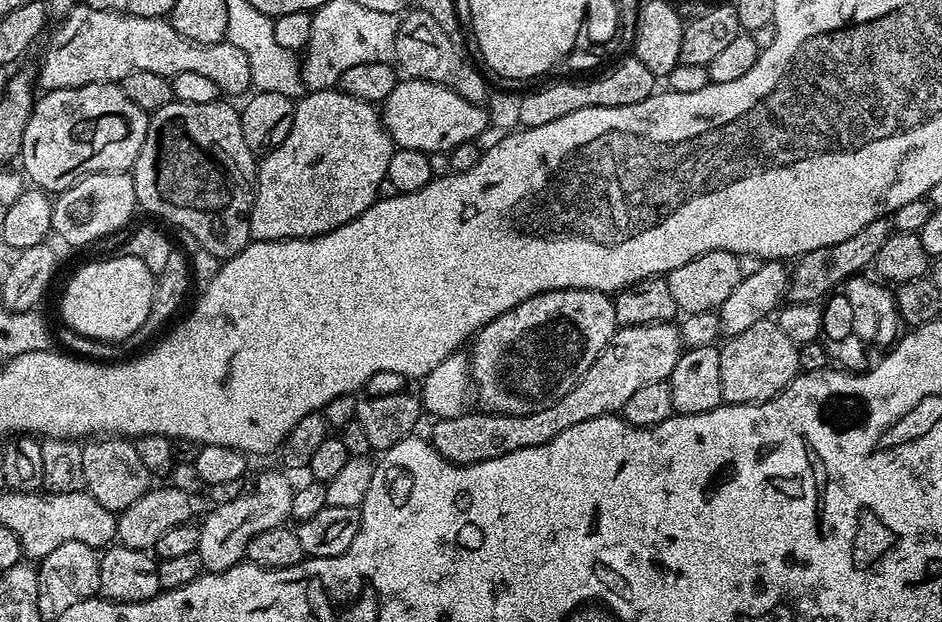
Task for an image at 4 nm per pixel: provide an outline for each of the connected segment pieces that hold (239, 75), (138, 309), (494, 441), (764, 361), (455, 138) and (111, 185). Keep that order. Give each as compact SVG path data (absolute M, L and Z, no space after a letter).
M77 6L59 21L56 33L48 40L44 48L44 57L40 60L38 84L41 89L53 92L63 88L77 88L87 84L107 84L125 80L128 75L138 70L150 70L150 74L162 74L171 78L174 74L183 74L191 70L194 74L203 74L218 86L221 93L236 96L239 92L247 93L252 88L250 61L238 46L229 44L199 44L182 38L178 30L167 19L159 16L128 16L125 12L103 12L97 8Z
M113 254L109 260L96 260L93 264L84 264L68 280L64 288L64 297L60 300L60 316L63 323L80 336L88 336L91 340L107 340L117 342L127 336L139 333L146 322L146 314L150 314L150 306L154 302L156 276L147 269L146 263L138 258Z
M675 323L617 327L602 354L598 354L594 366L590 366L590 370L578 378L574 390L562 394L554 406L534 410L534 414L465 410L460 416L437 419L433 423L436 425L430 433L432 445L451 464L463 465L502 458L502 454L514 454L514 450L526 450L526 446L542 446L542 442L558 438L562 430L570 430L570 426L578 426L578 422L619 413L642 386L659 380L667 381L681 353L680 330Z
M769 318L725 339L720 348L722 400L726 404L761 404L772 400L800 372L799 347Z
M411 78L397 79L394 90L382 102L382 123L396 148L419 152L452 151L454 146L473 143L490 123L484 104L466 102L444 84Z
M99 172L75 180L52 201L52 230L68 244L92 244L124 228L138 212L134 182L128 172Z

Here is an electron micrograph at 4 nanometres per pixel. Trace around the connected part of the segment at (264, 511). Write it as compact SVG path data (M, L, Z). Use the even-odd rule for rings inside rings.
M283 471L280 472L262 473L249 492L247 489L230 502L215 505L212 513L204 521L199 521L200 537L195 551L202 558L205 572L221 572L241 563L247 557L248 543L254 537L266 530L281 527L291 517L290 502L294 484L283 476Z

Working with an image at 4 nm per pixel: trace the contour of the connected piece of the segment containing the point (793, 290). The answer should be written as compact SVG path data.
M887 219L875 220L870 222L870 226L858 230L858 234L846 238L846 242L818 250L810 250L804 256L799 257L790 268L787 299L794 304L798 302L815 304L823 301L822 298L827 292L832 292L835 288L837 291L845 280L863 273L867 269L864 267L867 264L869 267L875 261L878 250L882 247L882 242L886 242L886 238L892 235L893 231L894 229Z

